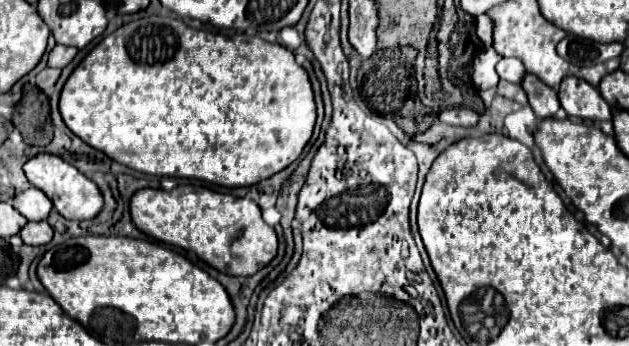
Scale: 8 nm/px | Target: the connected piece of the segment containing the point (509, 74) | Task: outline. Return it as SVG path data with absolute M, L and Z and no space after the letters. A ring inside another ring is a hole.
M501 58L497 64L499 78L505 78L509 82L521 82L521 60L519 58Z

